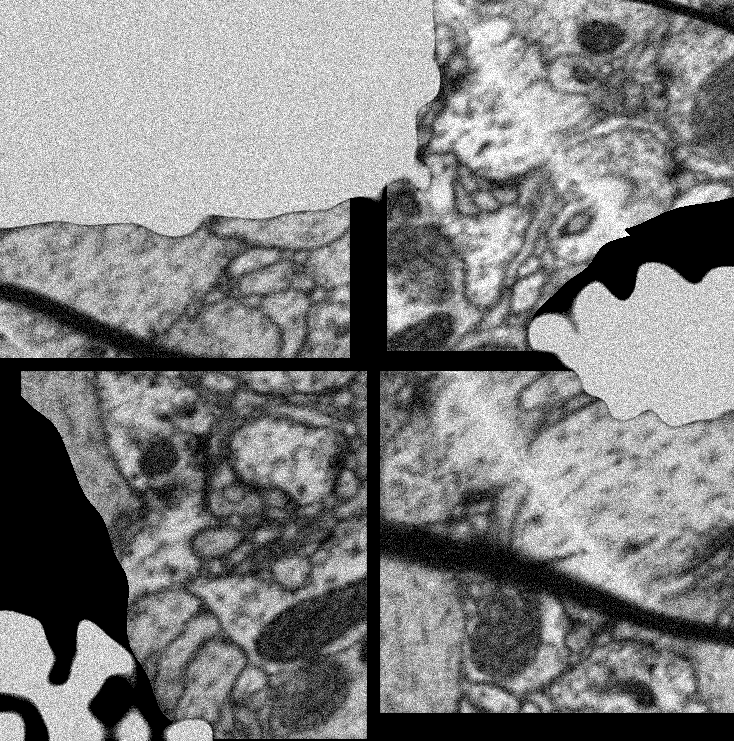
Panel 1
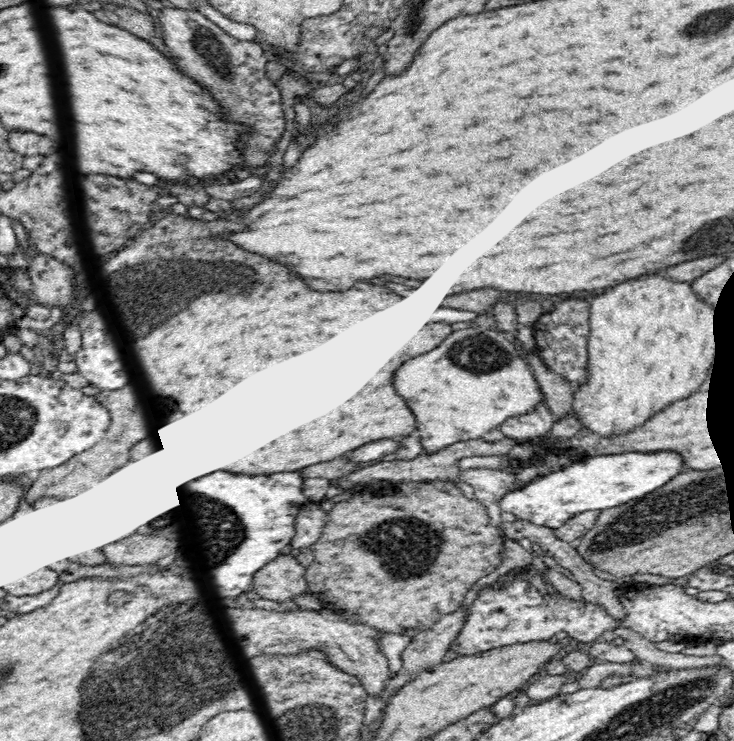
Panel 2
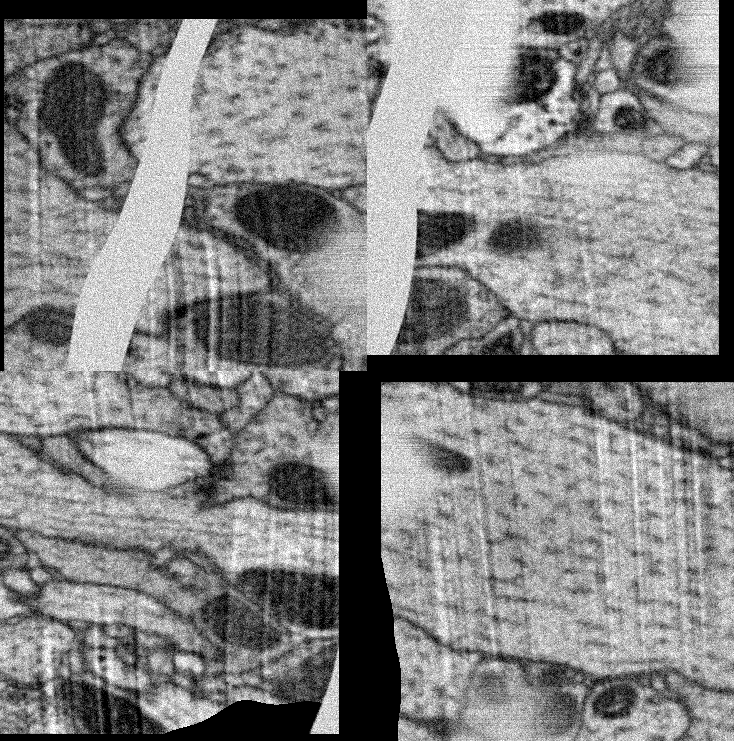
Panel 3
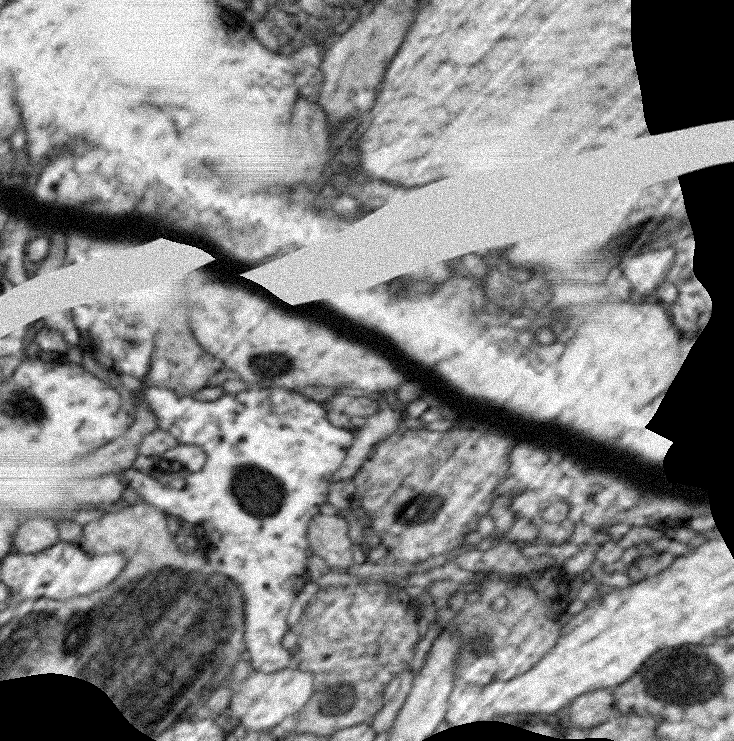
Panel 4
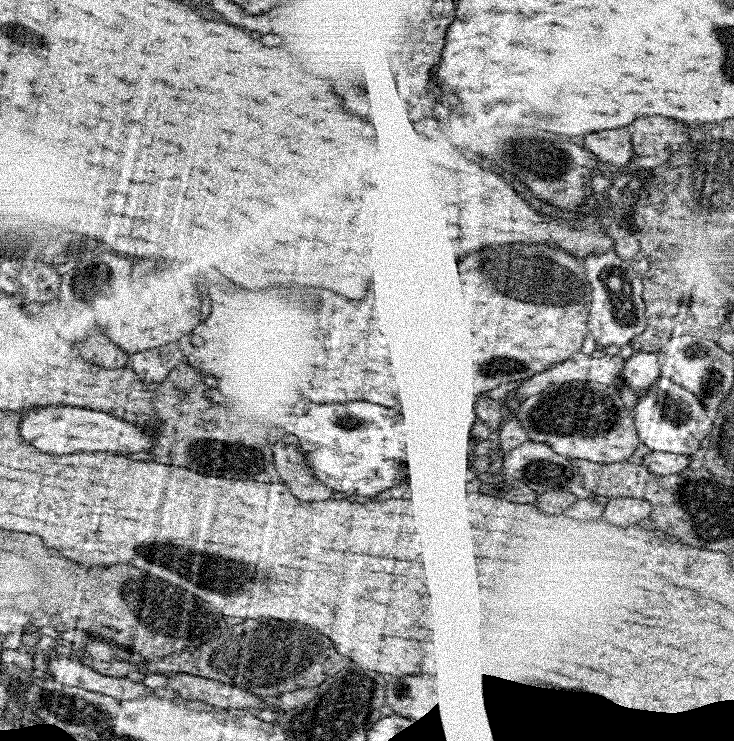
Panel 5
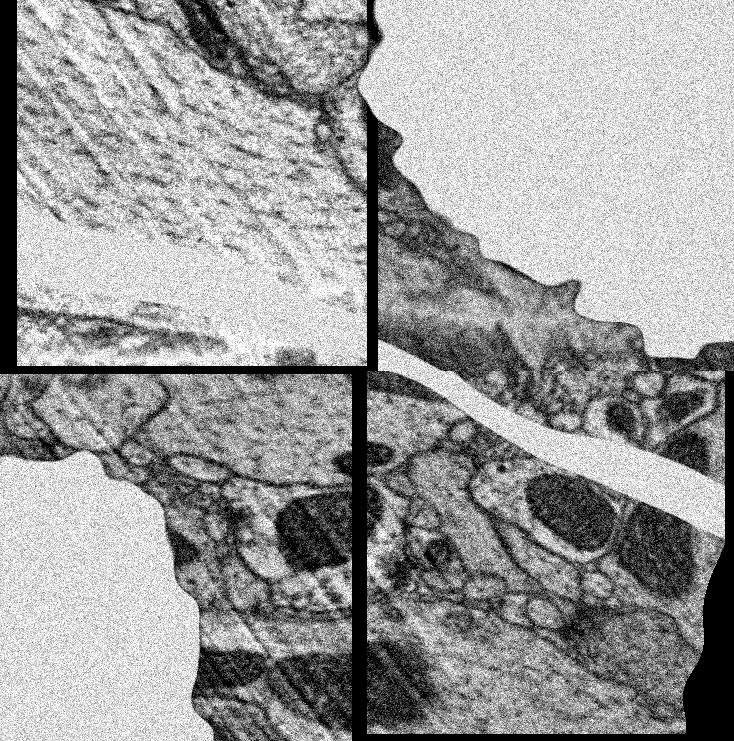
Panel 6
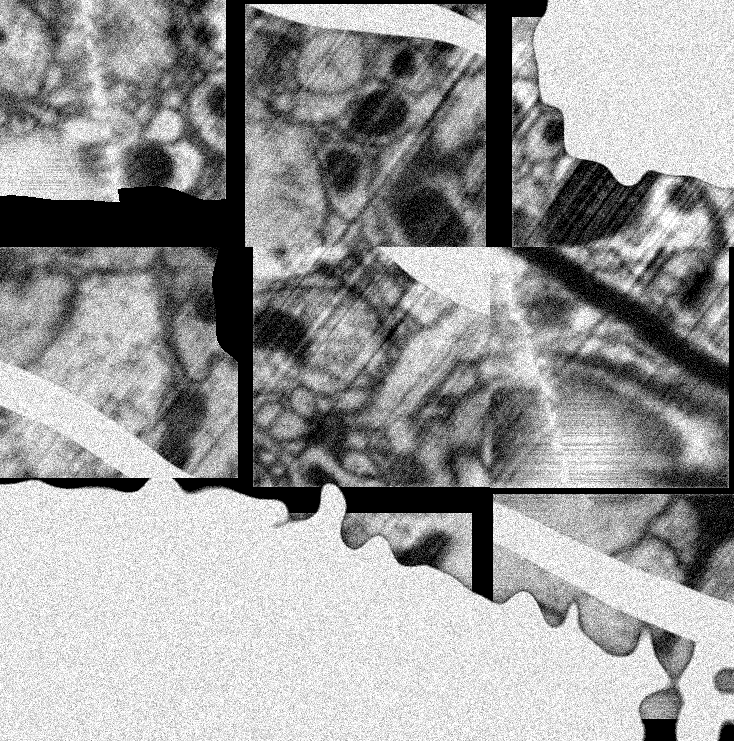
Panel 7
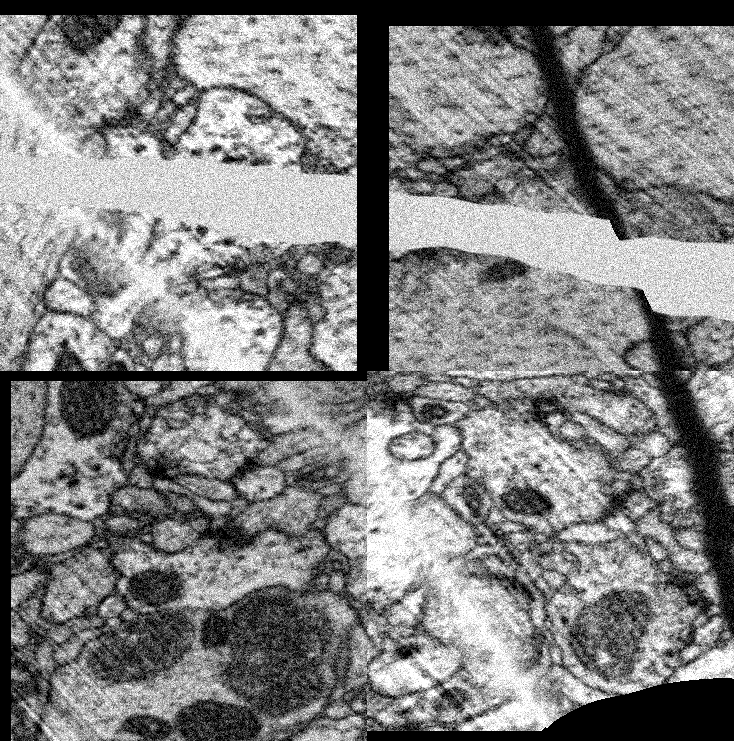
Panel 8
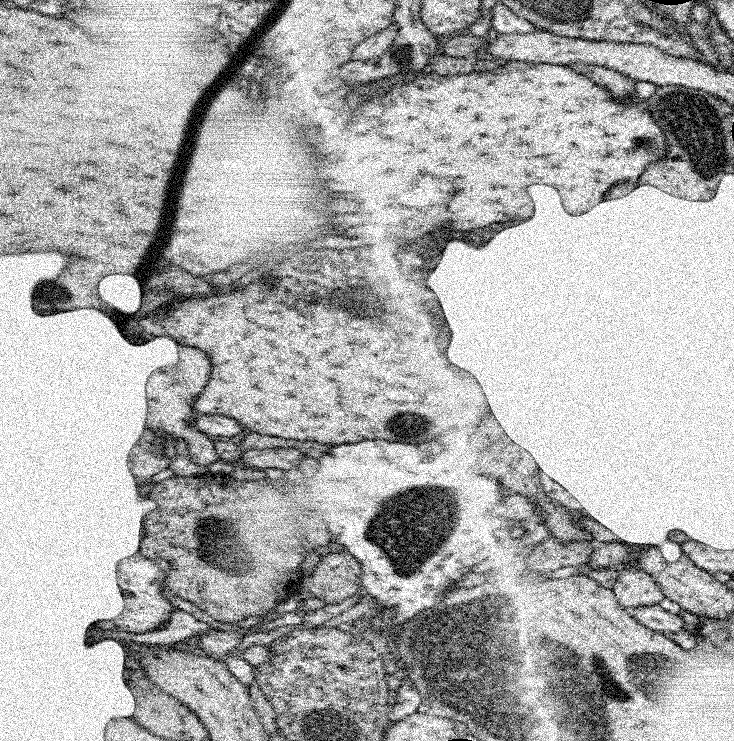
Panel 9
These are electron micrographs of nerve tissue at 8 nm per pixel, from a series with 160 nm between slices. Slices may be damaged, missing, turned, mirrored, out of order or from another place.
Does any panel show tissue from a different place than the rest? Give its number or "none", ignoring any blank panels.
7

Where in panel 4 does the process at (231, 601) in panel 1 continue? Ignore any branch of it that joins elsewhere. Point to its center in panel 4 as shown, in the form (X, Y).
(65, 571)

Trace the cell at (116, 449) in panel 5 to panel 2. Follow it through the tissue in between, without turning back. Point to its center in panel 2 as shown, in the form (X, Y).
(596, 484)

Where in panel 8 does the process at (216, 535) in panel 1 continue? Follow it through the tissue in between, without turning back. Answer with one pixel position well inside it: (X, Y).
(147, 501)

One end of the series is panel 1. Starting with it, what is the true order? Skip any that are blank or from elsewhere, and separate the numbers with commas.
1, 8, 4, 9, 2, 6, 3, 5

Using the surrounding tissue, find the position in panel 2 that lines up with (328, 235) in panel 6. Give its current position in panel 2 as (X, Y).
(276, 226)

